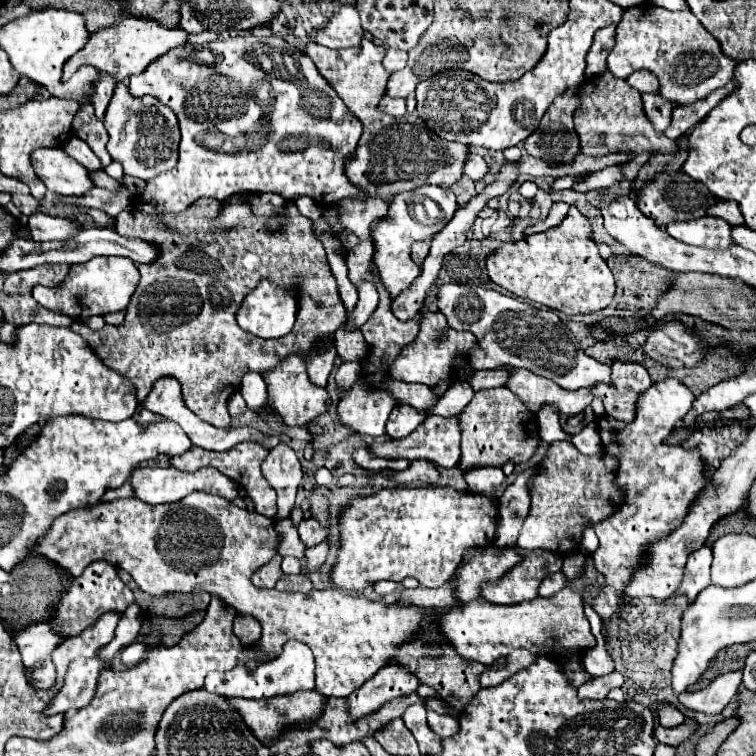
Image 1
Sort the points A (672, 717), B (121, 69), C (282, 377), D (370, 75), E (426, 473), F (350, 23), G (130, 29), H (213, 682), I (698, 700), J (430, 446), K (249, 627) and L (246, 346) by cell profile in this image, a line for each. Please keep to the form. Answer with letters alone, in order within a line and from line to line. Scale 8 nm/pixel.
A
B G
C
D
E
F
H
I
J
K
L

